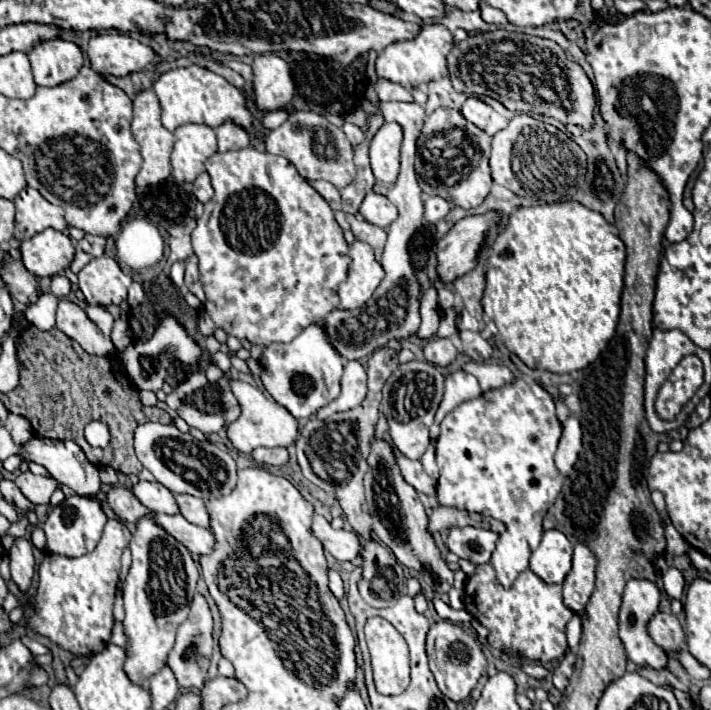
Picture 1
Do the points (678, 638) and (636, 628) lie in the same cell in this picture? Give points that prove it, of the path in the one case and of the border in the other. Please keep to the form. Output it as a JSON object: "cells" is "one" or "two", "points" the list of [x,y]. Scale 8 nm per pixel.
{"cells":"two","points":[[659,611],[647,623],[647,629],[652,640],[667,653]]}

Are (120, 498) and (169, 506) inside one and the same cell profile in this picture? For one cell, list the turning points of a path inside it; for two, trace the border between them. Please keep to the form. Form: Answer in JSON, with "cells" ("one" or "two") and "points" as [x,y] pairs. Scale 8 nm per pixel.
{"cells":"two","points":[[132,491],[134,496],[148,510],[151,510],[151,513]]}

